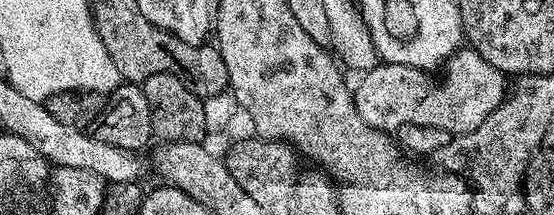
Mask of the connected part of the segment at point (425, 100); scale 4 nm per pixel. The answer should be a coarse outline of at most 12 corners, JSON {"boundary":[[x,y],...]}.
{"boundary":[[457,51],[431,87],[383,61],[354,98],[375,131],[478,129],[506,98],[506,76]]}

